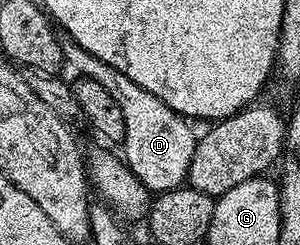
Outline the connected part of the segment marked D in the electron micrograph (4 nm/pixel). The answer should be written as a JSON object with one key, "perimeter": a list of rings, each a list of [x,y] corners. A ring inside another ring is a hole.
{"perimeter":[[[64,35],[59,41],[63,51],[64,61],[79,71],[80,77],[101,82],[109,94],[121,106],[121,114],[125,114],[125,134],[121,141],[122,155],[125,163],[140,182],[153,194],[168,192],[180,187],[187,179],[189,162],[193,158],[193,150],[197,143],[197,132],[190,128],[188,121],[174,112],[161,98],[149,94],[149,90],[141,90],[137,82],[129,82],[121,70],[101,62],[96,56],[91,56],[84,48],[79,46],[73,37]]]}

